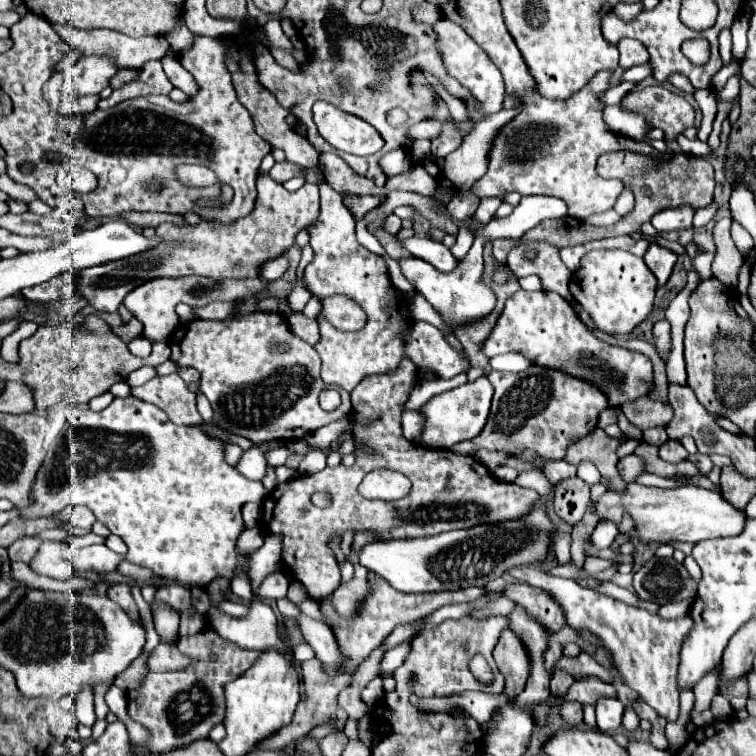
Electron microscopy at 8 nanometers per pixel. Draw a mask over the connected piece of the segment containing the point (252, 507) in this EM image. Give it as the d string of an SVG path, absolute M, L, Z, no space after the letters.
M246 503L242 507L242 517L246 521L246 527L256 527L260 523L260 505L258 503Z

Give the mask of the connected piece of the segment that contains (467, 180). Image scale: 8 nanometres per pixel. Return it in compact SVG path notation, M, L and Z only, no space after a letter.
M518 109L512 111L500 111L494 117L486 117L486 121L480 121L470 137L462 143L462 149L456 149L450 153L450 157L444 159L444 171L442 175L452 183L458 191L468 191L484 173L486 173L486 153L490 151L490 137L498 133L500 125L508 123Z

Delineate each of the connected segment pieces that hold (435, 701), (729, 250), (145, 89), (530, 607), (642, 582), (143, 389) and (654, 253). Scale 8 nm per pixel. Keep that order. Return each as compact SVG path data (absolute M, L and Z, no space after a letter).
M466 691L441 698L420 698L412 694L410 701L416 707L424 710L450 712L452 709L458 708L476 719L480 724L489 721L496 707L514 703L514 699L510 699L510 697L482 691Z
M719 220L713 228L713 240L716 241L716 257L712 263L712 273L718 277L728 289L736 289L738 285L738 269L744 263L744 257L734 247L730 237L732 220Z
M148 61L140 69L140 73L134 81L122 85L120 89L114 89L114 93L108 99L100 99L98 107L108 109L108 107L118 105L124 99L142 97L142 95L168 95L170 91L172 91L172 83L164 75L162 63L160 61Z
M510 583L504 585L500 593L512 599L514 603L522 605L532 617L538 617L538 621L542 621L542 625L546 625L550 633L556 633L566 627L564 609L554 601L554 597L550 597L548 591L532 587L528 583Z
M654 557L634 573L634 591L644 601L658 601L666 605L696 597L698 589L686 567L674 559Z
M176 373L166 377L154 377L140 387L130 387L130 393L142 401L160 407L176 425L202 423L196 409L194 393L186 391L186 383Z
M650 245L646 255L644 255L644 261L648 265L648 269L656 275L658 279L658 285L664 285L672 273L672 267L676 263L676 255L664 247L658 247L658 245Z

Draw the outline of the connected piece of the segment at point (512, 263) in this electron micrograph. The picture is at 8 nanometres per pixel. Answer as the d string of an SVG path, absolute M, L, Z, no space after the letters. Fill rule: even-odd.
M530 241L530 243L518 243L510 255L508 255L508 267L518 275L518 277L528 277L528 275L538 275L542 281L544 291L556 291L560 293L568 303L570 303L570 291L568 291L568 281L570 281L570 269L560 259L560 249L546 243L546 241ZM536 249L538 257L534 261L524 259L524 251Z

